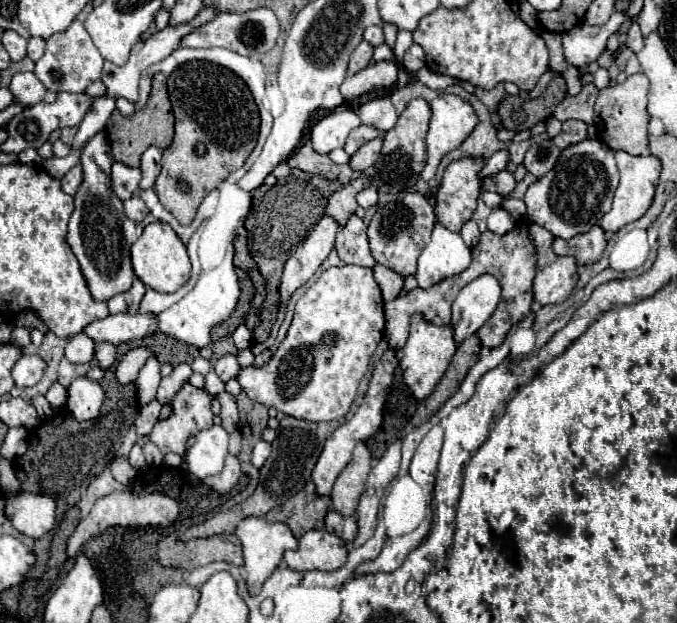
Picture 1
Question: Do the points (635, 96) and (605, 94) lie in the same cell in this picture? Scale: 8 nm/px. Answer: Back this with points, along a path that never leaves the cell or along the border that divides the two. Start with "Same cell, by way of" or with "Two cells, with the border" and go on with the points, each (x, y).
Same cell, by way of (620, 94)

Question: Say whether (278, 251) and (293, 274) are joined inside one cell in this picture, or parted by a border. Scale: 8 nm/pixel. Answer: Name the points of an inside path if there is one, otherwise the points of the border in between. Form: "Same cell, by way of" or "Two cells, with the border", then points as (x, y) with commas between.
Two cells, with the border (273, 325), (276, 322), (279, 310), (279, 286), (286, 261), (288, 261), (291, 252), (309, 237), (311, 230), (314, 230), (318, 221), (322, 218)

